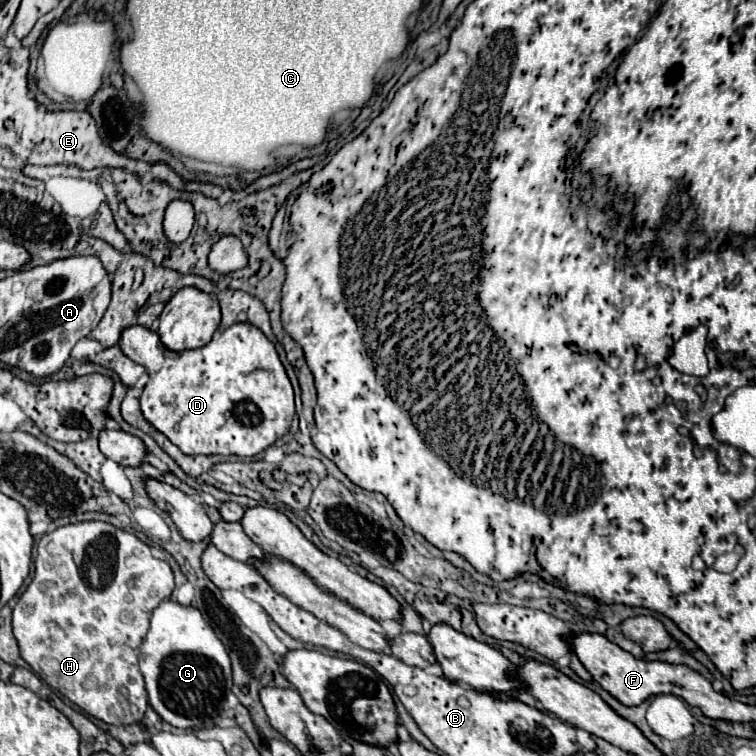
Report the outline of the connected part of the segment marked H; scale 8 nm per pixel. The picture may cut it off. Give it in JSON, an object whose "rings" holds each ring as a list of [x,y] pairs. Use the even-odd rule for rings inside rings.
{"rings":[[[82,521],[58,527],[40,539],[34,577],[12,611],[12,629],[20,645],[20,655],[42,681],[64,693],[88,715],[110,725],[138,723],[148,709],[148,693],[138,669],[140,643],[148,633],[152,611],[172,595],[172,589],[174,573],[170,565],[152,557],[150,547],[134,533],[104,521]],[[78,531],[82,531],[82,541],[74,547],[72,557],[72,539]]]}

